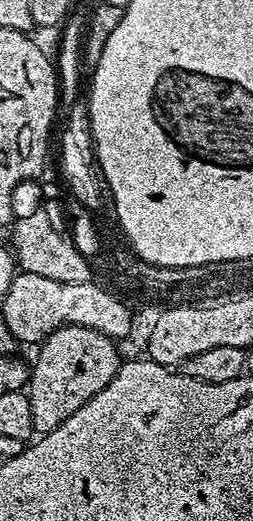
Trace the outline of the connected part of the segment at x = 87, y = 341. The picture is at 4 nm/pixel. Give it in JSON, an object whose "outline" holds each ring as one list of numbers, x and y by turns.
{"outline":[[62,326,37,347,38,359,32,362,28,397,32,404,32,424,39,435,60,428,76,408,84,408,100,388,109,384,120,365,118,346,115,339,92,328]]}

